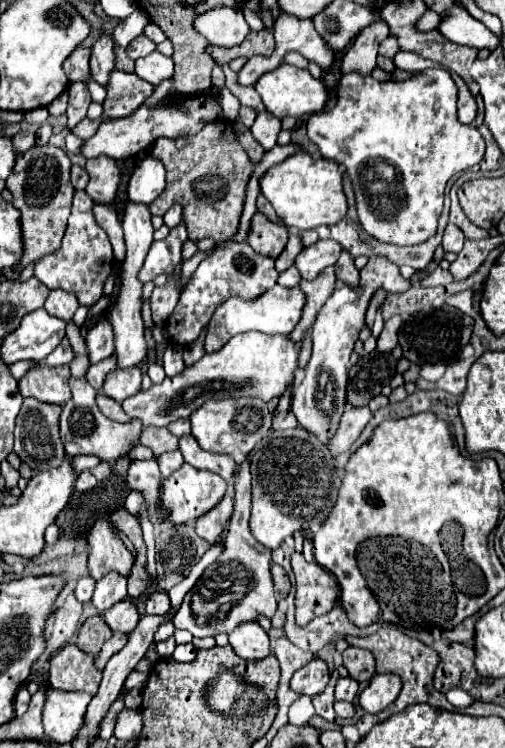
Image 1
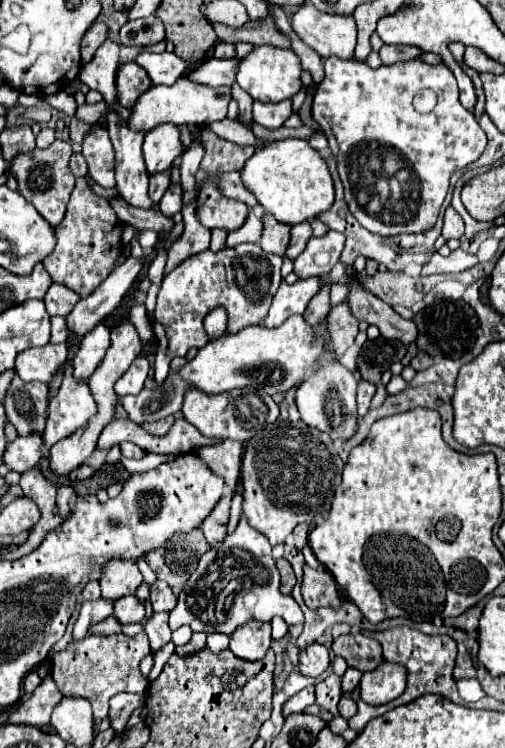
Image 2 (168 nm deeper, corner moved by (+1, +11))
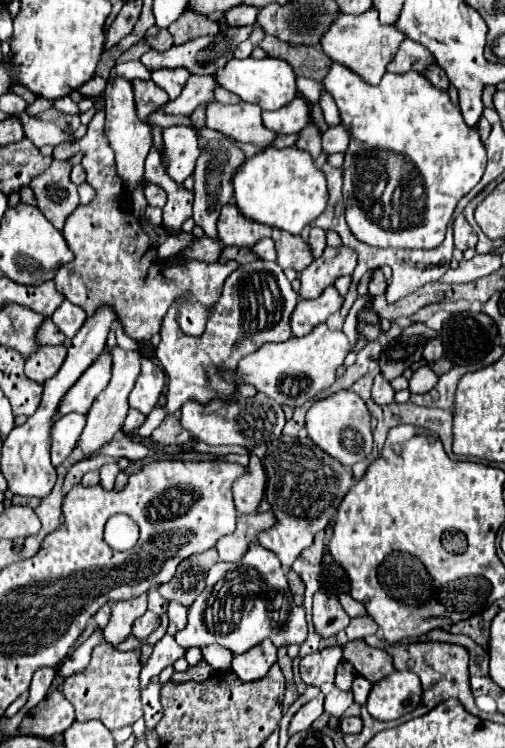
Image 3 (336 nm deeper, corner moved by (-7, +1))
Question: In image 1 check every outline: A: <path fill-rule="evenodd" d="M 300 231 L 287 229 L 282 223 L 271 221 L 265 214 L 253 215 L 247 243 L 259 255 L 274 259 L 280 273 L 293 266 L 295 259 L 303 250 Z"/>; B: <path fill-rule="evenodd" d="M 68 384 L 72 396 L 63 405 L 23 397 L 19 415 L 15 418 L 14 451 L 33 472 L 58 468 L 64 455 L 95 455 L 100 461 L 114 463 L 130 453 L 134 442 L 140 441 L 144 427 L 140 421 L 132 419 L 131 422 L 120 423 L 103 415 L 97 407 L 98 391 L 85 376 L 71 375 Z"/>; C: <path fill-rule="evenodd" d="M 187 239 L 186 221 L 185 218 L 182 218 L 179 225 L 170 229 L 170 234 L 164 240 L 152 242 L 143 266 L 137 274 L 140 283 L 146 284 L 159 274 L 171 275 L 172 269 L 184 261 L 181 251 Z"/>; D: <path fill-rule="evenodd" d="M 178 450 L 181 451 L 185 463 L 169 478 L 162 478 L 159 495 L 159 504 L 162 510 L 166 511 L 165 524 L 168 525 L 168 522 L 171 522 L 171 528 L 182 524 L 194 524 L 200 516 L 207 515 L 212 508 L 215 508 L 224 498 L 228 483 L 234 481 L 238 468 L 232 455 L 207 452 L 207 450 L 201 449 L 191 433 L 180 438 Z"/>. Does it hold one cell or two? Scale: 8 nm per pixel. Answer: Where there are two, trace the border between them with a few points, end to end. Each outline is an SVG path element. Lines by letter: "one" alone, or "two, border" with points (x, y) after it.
A: two, border (288, 229), (284, 248), (275, 259)
B: two, border (62, 405), (59, 412), (58, 427), (59, 438), (62, 441), (65, 454)
C: one
D: two, border (185, 463), (190, 463), (198, 469), (213, 471), (227, 483)

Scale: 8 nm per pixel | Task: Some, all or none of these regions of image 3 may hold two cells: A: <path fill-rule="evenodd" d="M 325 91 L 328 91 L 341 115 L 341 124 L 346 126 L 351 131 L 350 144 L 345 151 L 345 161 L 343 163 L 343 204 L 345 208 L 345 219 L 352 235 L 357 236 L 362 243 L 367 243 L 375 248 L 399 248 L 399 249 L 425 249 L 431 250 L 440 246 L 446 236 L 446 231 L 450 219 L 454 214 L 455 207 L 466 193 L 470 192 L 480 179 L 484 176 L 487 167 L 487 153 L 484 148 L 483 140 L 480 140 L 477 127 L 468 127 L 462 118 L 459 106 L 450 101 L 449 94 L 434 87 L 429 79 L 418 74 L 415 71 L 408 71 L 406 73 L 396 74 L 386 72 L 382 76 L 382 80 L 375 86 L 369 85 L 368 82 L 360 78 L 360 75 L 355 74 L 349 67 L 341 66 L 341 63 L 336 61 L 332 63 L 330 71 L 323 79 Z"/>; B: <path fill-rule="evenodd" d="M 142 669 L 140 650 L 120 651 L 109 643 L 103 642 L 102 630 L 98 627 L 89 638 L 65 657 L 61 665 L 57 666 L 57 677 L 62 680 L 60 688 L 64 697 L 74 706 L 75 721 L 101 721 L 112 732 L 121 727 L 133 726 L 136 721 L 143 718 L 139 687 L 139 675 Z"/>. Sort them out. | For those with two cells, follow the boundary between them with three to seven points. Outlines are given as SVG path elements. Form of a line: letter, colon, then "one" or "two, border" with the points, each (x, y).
A: one
B: two, border (103, 642), (100, 642), (91, 651), (89, 662), (84, 668), (67, 676), (62, 681)

